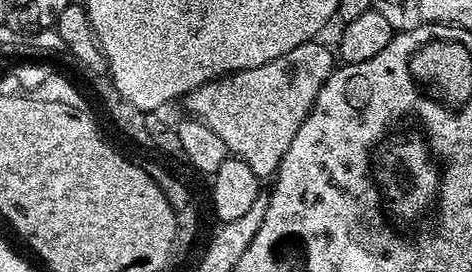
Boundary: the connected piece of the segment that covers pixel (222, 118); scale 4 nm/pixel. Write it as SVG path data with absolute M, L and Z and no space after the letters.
M312 39L255 68L239 68L229 76L209 80L185 97L184 105L190 111L187 113L212 126L220 134L227 153L246 163L252 174L273 177L288 146L292 146L292 138L296 138L296 130L308 118L320 86L324 86L336 67L335 53L318 43Z

